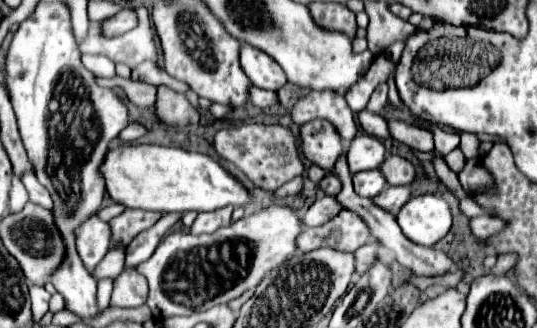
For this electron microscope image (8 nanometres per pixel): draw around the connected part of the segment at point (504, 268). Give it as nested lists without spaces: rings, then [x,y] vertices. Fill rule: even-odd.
[[[512,252],[500,254],[496,266],[494,266],[490,272],[494,272],[494,274],[506,274],[508,270],[512,270],[512,268],[516,266],[516,262],[518,262],[518,256],[516,256],[516,254],[512,254]]]

